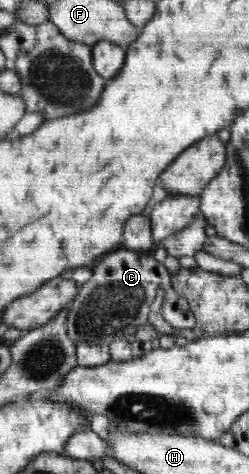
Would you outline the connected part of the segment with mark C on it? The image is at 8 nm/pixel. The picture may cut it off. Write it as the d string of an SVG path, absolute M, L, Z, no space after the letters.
M124 247L102 256L91 269L93 276L80 287L79 294L70 303L65 316L67 337L75 346L81 342L126 340L131 334L136 334L138 327L147 324L150 304L155 300L161 286L173 284L169 270L154 256L139 256L137 252Z

